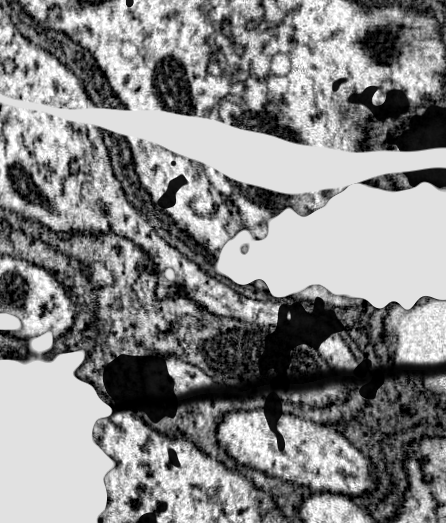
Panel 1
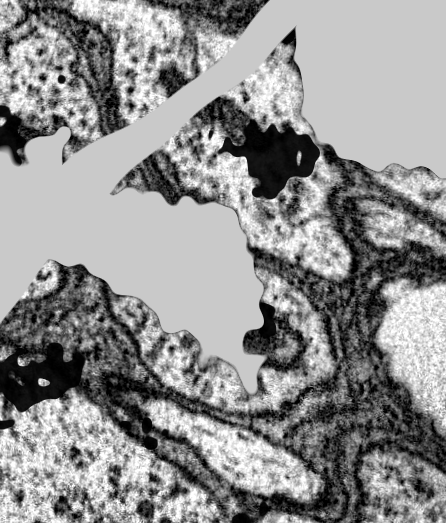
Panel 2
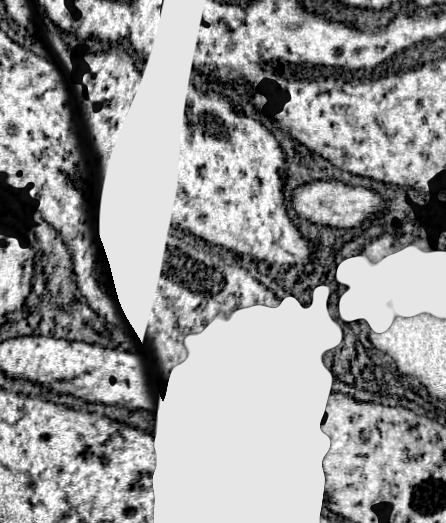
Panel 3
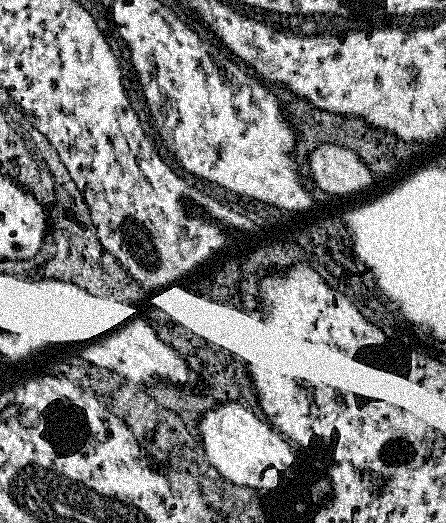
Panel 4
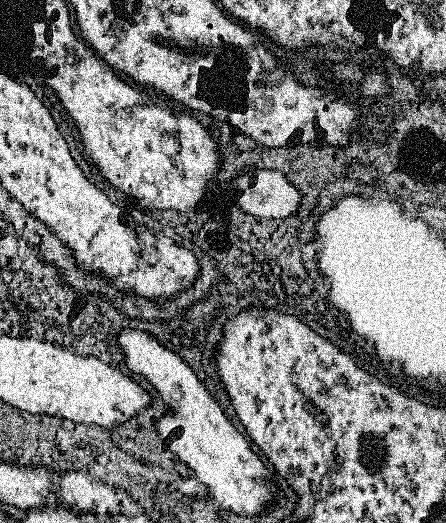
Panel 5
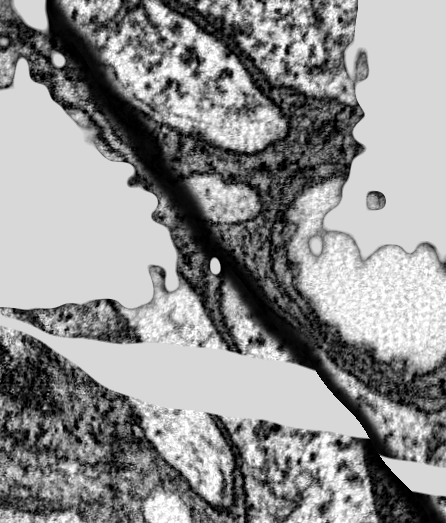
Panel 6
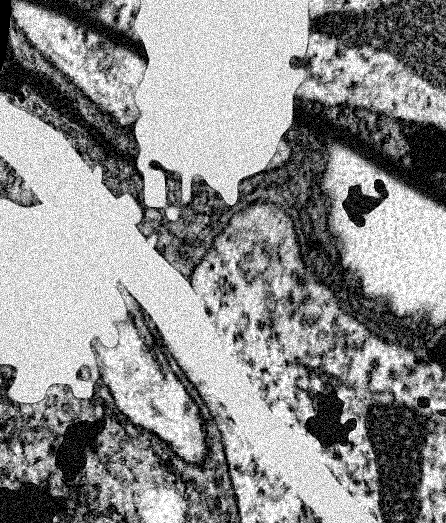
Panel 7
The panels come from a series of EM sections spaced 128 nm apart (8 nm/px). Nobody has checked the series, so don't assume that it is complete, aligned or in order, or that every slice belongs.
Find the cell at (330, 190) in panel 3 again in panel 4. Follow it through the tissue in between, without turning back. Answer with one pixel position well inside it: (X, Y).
(336, 171)

